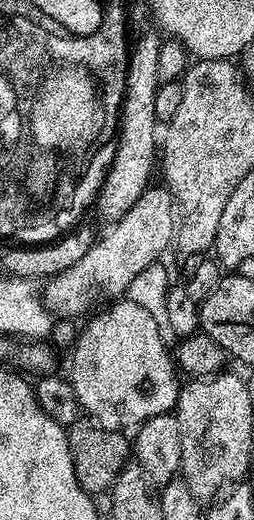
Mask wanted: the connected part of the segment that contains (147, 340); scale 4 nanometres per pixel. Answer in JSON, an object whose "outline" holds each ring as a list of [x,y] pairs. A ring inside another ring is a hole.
{"outline":[[[128,299],[118,300],[94,312],[89,319],[89,326],[82,333],[80,330],[76,334],[72,346],[73,362],[69,365],[69,373],[67,372],[67,380],[72,383],[82,410],[101,428],[118,431],[132,430],[155,415],[173,413],[177,407],[179,381],[173,378],[175,361],[170,346],[159,337],[155,319],[143,307]]]}

